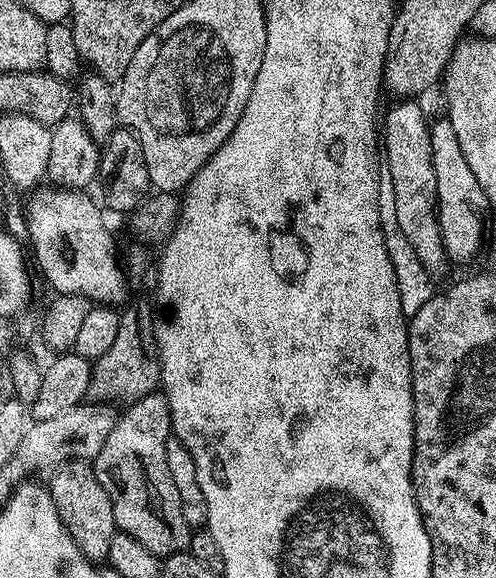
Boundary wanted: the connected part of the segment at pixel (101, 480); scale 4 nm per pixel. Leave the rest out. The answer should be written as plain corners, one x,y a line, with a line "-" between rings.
147,394
125,410
128,411
117,417
114,432
110,432
106,444
102,444
102,452
94,460
98,484
106,488
106,496
110,496
114,508
116,529
134,536
138,544
158,556
183,554
194,530
186,524
186,516
182,516
182,500
178,488
174,488
174,480
170,480
170,468
166,468
166,444
173,437
168,395

